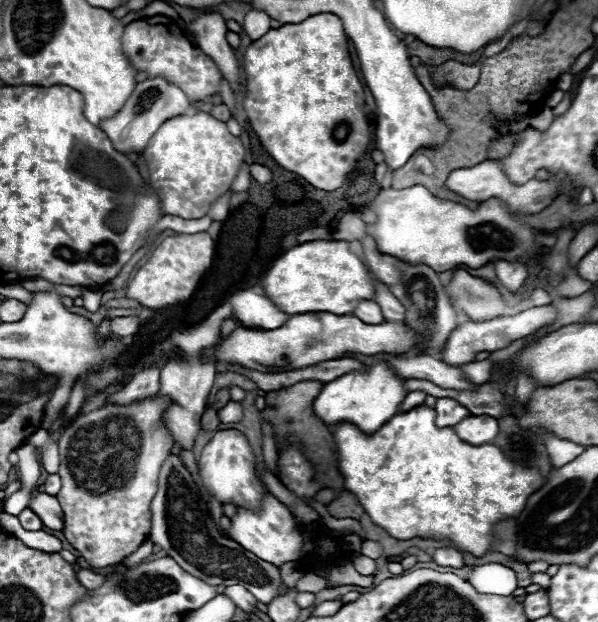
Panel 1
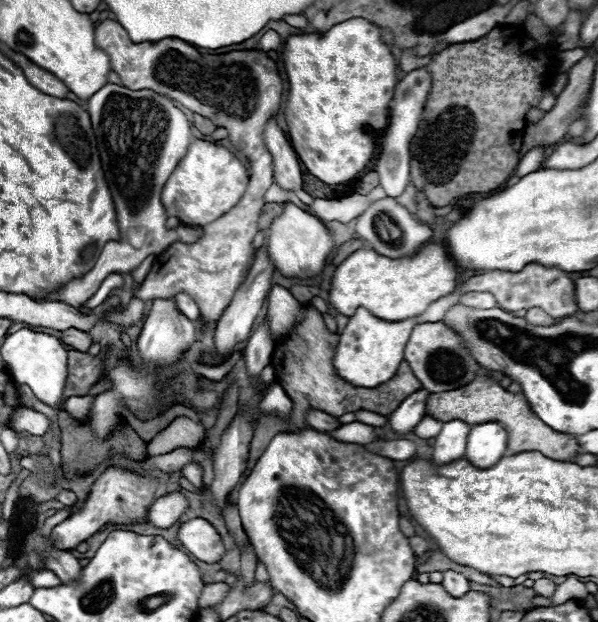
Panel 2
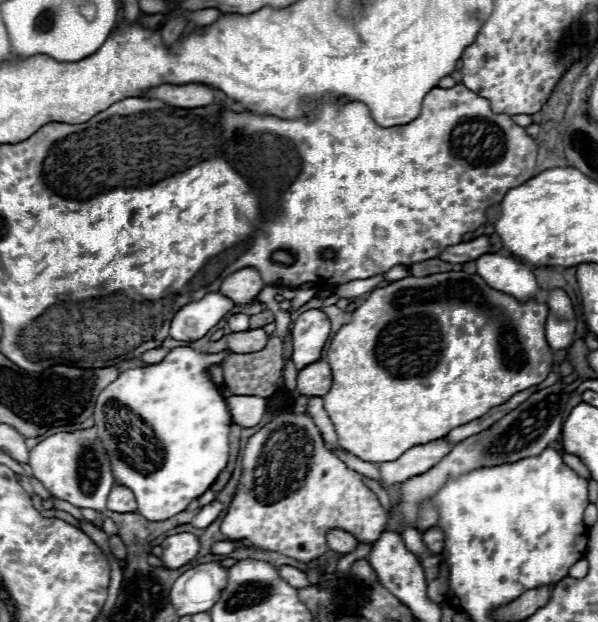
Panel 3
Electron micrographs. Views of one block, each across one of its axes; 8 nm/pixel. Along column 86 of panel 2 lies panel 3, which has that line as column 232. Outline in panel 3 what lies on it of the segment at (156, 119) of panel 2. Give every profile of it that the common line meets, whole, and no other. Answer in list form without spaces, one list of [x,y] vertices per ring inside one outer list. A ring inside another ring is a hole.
[[[248,266],[226,276],[226,280],[222,280],[220,292],[226,294],[230,300],[234,300],[236,306],[244,306],[244,304],[252,304],[262,288],[264,288],[264,282],[258,270]]]

